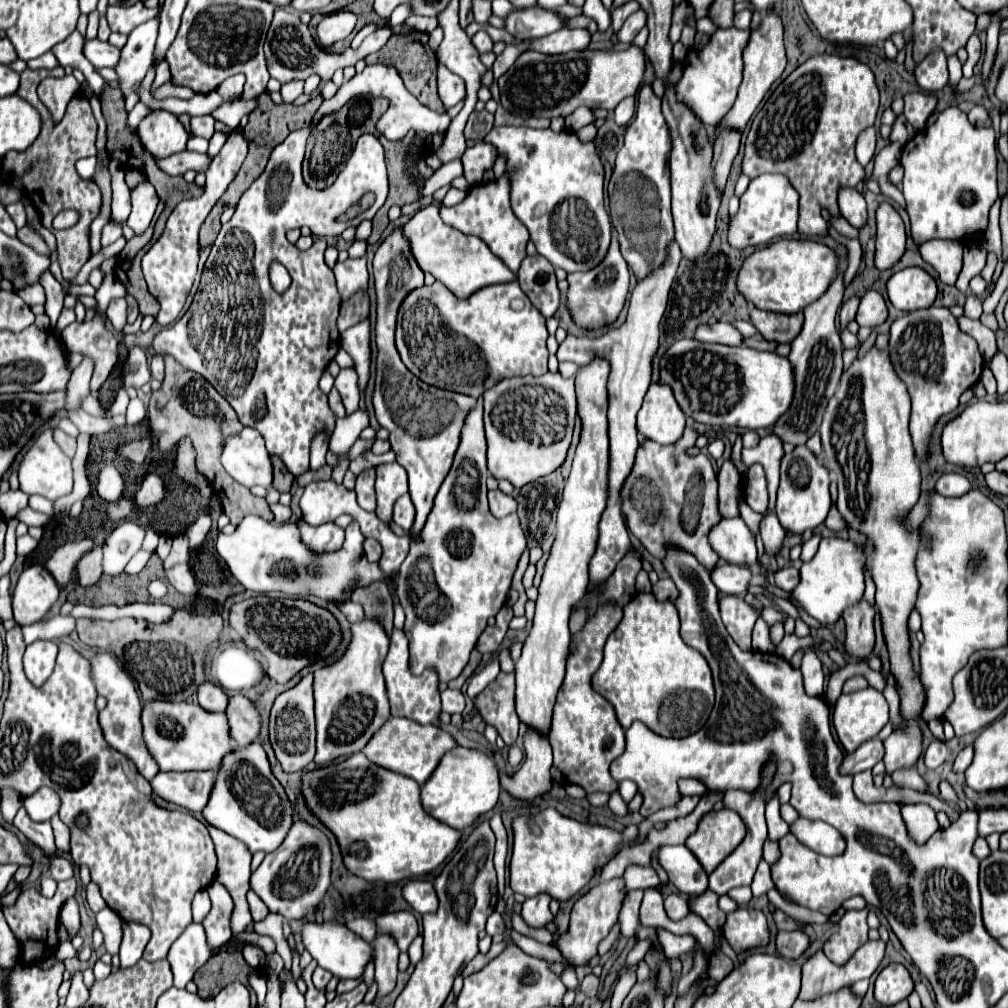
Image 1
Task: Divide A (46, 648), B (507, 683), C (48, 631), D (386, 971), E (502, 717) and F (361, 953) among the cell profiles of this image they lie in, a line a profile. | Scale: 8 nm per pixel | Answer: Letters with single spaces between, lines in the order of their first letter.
A
B E
C
D
F

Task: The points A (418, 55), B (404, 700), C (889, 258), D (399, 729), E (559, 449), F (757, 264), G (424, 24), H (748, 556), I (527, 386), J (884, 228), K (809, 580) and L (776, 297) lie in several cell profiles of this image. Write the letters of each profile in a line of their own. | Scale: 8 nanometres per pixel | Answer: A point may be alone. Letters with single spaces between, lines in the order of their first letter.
A
B
C J
D
E I
F L
G
H
K

